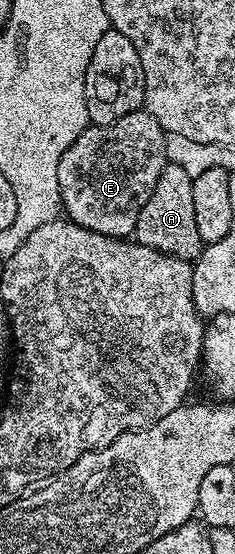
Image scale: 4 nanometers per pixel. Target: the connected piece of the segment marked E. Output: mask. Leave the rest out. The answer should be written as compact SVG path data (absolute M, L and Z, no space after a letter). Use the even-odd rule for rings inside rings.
M145 109L124 115L114 123L87 128L73 138L59 159L61 206L76 225L98 234L129 238L136 230L139 211L168 163L164 129Z

